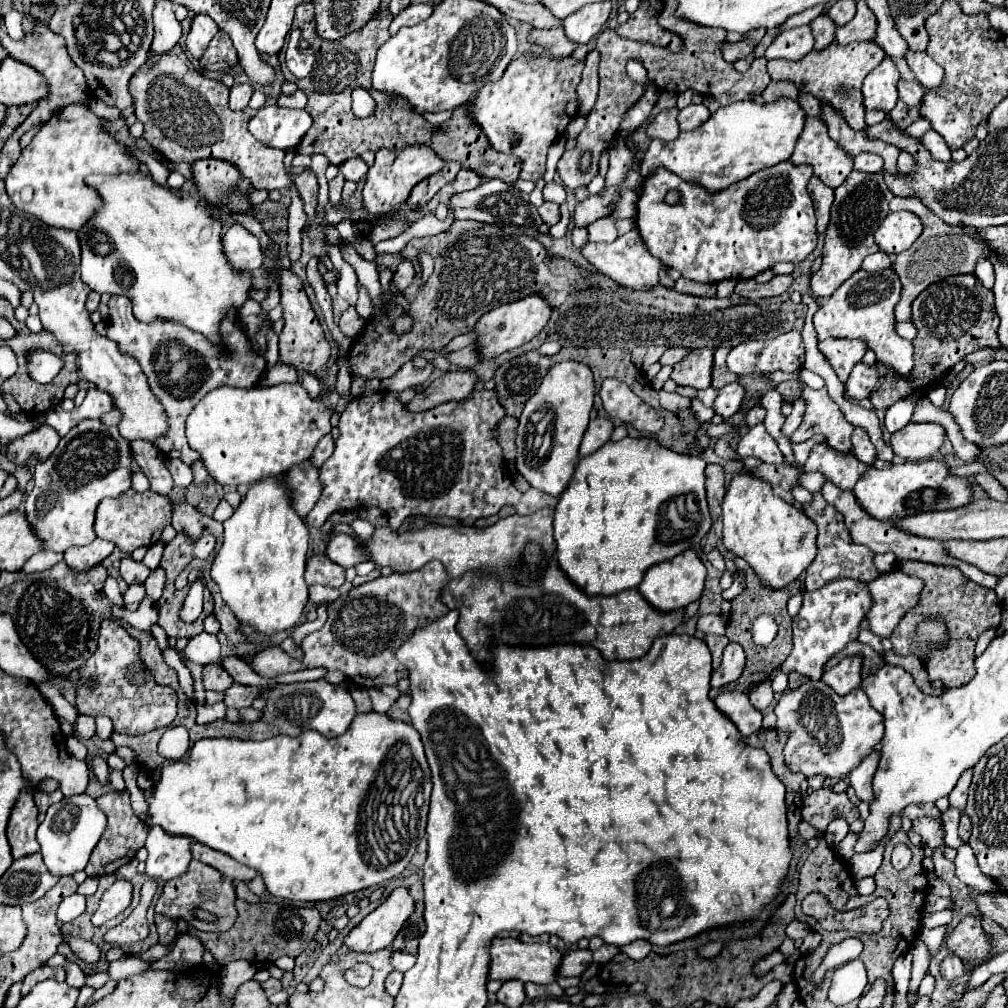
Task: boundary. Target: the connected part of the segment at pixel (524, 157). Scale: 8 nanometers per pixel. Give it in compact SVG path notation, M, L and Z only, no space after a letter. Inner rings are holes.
M529 57L513 59L507 73L495 85L485 85L467 111L473 123L485 133L491 149L515 155L521 161L519 179L537 181L545 173L547 149L561 137L567 123L577 115L577 85L583 63L565 57Z

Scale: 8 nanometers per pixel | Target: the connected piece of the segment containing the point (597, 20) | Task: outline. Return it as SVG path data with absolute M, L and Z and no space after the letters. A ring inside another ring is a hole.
M611 1L591 3L563 19L565 37L573 43L589 43L605 25L611 13Z

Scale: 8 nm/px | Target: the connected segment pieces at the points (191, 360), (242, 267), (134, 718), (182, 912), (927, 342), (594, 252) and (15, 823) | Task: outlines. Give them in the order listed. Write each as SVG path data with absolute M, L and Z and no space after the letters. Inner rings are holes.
M113 295L109 301L109 309L111 315L107 321L107 337L111 341L117 341L119 349L125 355L131 355L139 361L145 377L149 379L151 391L167 411L171 429L167 431L167 437L159 441L159 451L167 459L181 459L191 467L193 463L197 463L199 455L189 447L185 437L187 415L193 411L197 401L201 401L215 387L229 385L253 389L265 371L265 359L251 353L249 339L245 337L241 321L239 317L235 317L235 313L231 313L221 325L221 337L229 349L229 353L221 353L221 349L211 345L205 337L201 337L201 333L183 329L183 325L175 325L171 321L155 321L147 325L137 321L131 313L131 301L123 295Z
M239 223L231 225L231 229L223 235L223 247L231 265L239 271L251 273L263 265L263 251L259 239Z
M105 619L99 629L99 647L97 653L79 669L81 679L95 679L95 687L81 687L77 691L77 709L81 715L107 715L113 721L115 733L127 733L127 735L143 735L157 727L167 727L175 715L177 715L177 693L171 687L157 685L155 677L149 673L149 669L143 665L139 657L139 641L131 637L123 625L117 619Z
M191 861L187 873L183 873L181 877L175 877L171 881L167 881L165 889L163 889L163 895L159 897L157 905L155 905L155 913L159 915L165 915L169 919L185 919L189 923L189 927L193 929L199 929L199 931L217 931L217 933L223 933L223 931L229 931L237 919L237 909L235 909L235 885L231 879L223 877L217 869L211 869L199 861ZM195 907L201 907L201 909L207 909L217 917L215 923L203 923L203 921L197 921L191 911Z
M955 275L947 277L943 281L937 281L929 285L919 297L911 303L911 323L917 327L917 335L911 341L913 343L913 369L909 375L897 375L893 367L887 369L883 385L871 395L873 409L887 409L895 401L909 397L911 393L925 395L933 387L941 385L947 371L965 359L969 353L975 353L983 347L999 349L1001 343L997 339L997 327L999 317L995 313L993 303L993 291L983 289L975 275ZM893 375L895 385L893 385ZM903 379L907 381L907 389L903 389Z
M631 231L623 237L617 237L613 243L587 243L581 249L581 253L601 275L611 277L615 283L619 283L619 285L623 285L631 291L649 291L649 289L659 285L659 275L657 273L661 269L661 261L655 259L647 251L639 231Z
M23 789L11 809L11 817L7 823L7 839L11 845L13 859L39 851L35 831L37 831L37 807L31 789Z

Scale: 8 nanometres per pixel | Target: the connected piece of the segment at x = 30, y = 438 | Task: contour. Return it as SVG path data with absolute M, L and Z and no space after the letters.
M43 425L41 429L37 429L33 433L27 433L15 441L9 441L5 445L5 455L15 465L29 467L31 459L47 461L51 457L51 453L57 449L59 439L61 437L57 435L55 429Z

